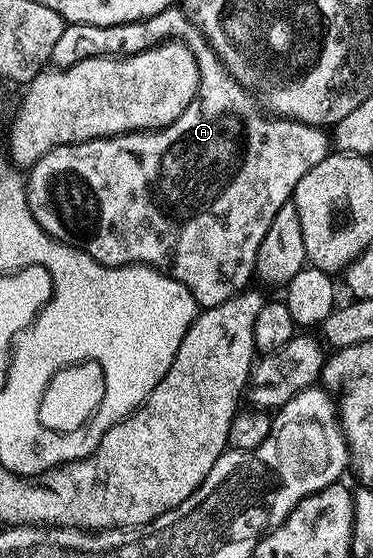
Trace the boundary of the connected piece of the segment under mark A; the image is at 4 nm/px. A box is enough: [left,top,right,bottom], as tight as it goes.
[25,55,329,309]

